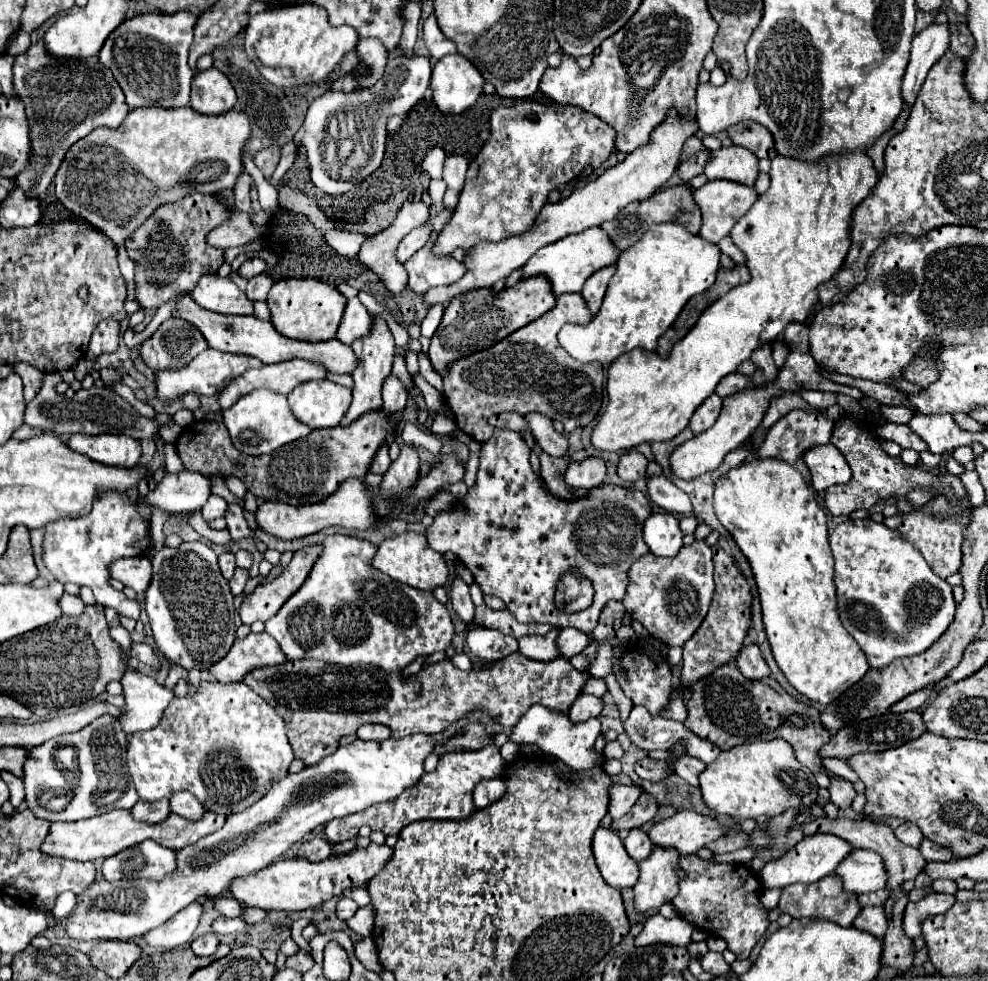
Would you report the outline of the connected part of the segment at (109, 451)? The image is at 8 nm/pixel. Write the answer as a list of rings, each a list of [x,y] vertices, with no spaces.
[[[73,434],[67,446],[71,450],[81,452],[81,454],[89,456],[91,460],[107,464],[107,466],[133,468],[133,466],[137,466],[139,456],[141,456],[141,444],[139,444],[139,440],[133,440],[131,436]]]

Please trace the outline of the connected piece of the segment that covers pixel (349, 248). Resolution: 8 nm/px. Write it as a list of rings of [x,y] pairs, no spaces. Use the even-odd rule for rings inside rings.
[[[329,230],[323,232],[325,240],[331,248],[335,248],[343,256],[355,256],[363,242],[367,240],[365,234],[355,234],[355,232],[341,232],[341,230]]]

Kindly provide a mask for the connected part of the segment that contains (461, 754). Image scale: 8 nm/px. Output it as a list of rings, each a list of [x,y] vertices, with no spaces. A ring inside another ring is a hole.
[[[485,746],[481,750],[459,750],[459,752],[447,752],[439,758],[439,764],[435,772],[423,774],[417,784],[413,784],[409,790],[399,794],[397,798],[389,802],[381,802],[377,806],[371,806],[369,810],[363,810],[361,814],[349,814],[349,818],[335,818],[327,824],[325,834],[329,842],[343,842],[353,836],[357,836],[361,826],[369,826],[371,830],[379,830],[385,836],[397,836],[403,826],[417,822],[417,820],[459,820],[467,818],[475,806],[473,806],[473,788],[481,780],[499,778],[505,768],[505,760],[501,758],[499,750],[495,746]]]

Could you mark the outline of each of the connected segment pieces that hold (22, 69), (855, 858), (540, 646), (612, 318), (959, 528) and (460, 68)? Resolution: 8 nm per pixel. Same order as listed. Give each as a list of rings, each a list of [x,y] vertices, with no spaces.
[[[43,40],[37,44],[31,44],[31,48],[25,54],[15,58],[13,88],[15,88],[17,98],[25,104],[25,112],[27,112],[27,120],[29,120],[29,138],[31,138],[31,160],[23,168],[23,172],[19,172],[17,178],[13,178],[13,184],[15,184],[15,188],[21,188],[27,196],[35,196],[35,198],[43,198],[47,194],[47,188],[53,182],[53,176],[63,162],[65,152],[79,138],[87,136],[91,130],[95,130],[99,126],[107,126],[111,130],[119,128],[125,114],[129,112],[129,106],[125,102],[125,96],[123,96],[117,80],[113,78],[111,70],[107,70],[99,62],[97,56],[93,56],[93,58],[57,58],[47,52]]]
[[[853,850],[853,854],[835,870],[835,874],[843,878],[845,890],[855,894],[875,892],[887,884],[883,858],[873,850]]]
[[[551,628],[545,636],[523,636],[519,640],[519,654],[539,662],[551,662],[561,658],[561,652],[557,646],[559,632],[561,632],[559,628]]]
[[[681,224],[649,226],[643,238],[621,254],[601,310],[587,326],[563,326],[559,342],[579,362],[597,360],[601,364],[611,364],[637,346],[655,350],[657,338],[675,322],[687,300],[713,286],[719,268],[721,250],[717,244],[691,234]]]
[[[921,512],[921,514],[895,514],[891,518],[885,518],[885,526],[887,528],[899,528],[903,526],[903,536],[907,538],[907,542],[911,542],[925,558],[925,562],[929,564],[929,568],[933,568],[933,572],[941,578],[949,578],[951,574],[959,572],[961,568],[961,542],[963,542],[963,530],[969,524],[971,514],[967,512],[959,522],[951,522],[951,520],[935,520],[929,518],[929,514]]]
[[[461,54],[443,56],[433,66],[433,100],[443,114],[461,114],[469,110],[483,94],[483,84],[481,72]]]

